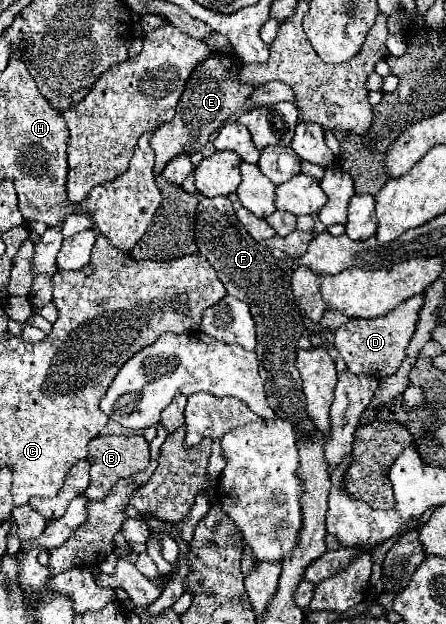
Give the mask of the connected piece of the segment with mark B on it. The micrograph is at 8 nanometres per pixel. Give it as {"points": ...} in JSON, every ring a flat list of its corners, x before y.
{"points":[[141,433,129,437,95,437,89,443,89,457,91,463,91,485,85,491,85,497,91,501,103,501,107,493,113,489,115,481,131,477,137,471,143,471,149,465,149,443,143,439]]}

